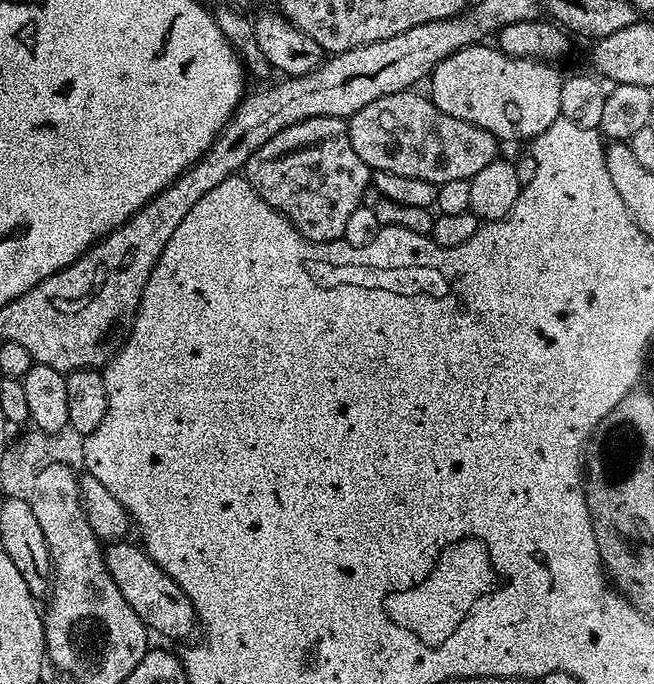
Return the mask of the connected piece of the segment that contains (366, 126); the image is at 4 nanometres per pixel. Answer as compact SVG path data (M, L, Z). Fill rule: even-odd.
M409 90L384 95L349 117L348 137L358 153L358 158L366 162L368 168L408 178L421 178L422 181L439 186L446 182L471 180L474 174L478 174L484 166L499 157L500 142L492 132L460 118L453 118L445 112L438 112L436 104L429 97L414 93L415 91Z

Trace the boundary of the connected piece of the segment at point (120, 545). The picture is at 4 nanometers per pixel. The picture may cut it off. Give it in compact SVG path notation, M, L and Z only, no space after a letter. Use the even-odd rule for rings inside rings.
M122 539L109 543L104 548L106 570L110 570L114 586L122 590L122 598L130 602L130 610L134 610L134 614L138 614L138 618L142 618L144 625L155 635L157 632L168 640L186 639L198 628L196 611L190 598L182 590L182 586L178 586L178 582L174 582L174 578L170 578L170 574L162 570L162 566L158 566L158 562L148 557L139 543L128 543L127 539Z

